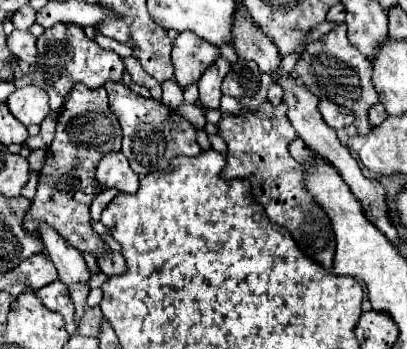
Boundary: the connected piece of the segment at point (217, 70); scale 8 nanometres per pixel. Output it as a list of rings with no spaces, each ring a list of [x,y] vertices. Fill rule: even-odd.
[[[220,56],[220,60],[216,60],[216,64],[212,68],[208,68],[208,72],[204,72],[204,76],[198,82],[198,90],[200,90],[200,104],[208,110],[218,110],[220,108],[220,84],[224,80],[224,76],[228,74],[230,64]]]

